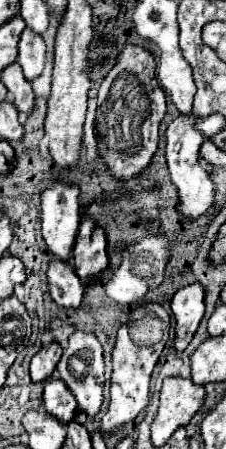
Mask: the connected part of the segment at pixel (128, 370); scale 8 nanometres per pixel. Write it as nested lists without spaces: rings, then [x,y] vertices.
[[[126,326],[118,330],[116,344],[112,350],[112,378],[110,378],[110,408],[100,422],[100,430],[112,432],[116,426],[130,422],[138,416],[138,412],[148,404],[148,384],[150,374],[164,350],[166,342],[158,342],[158,346],[134,346],[130,342],[130,334],[126,334]]]

